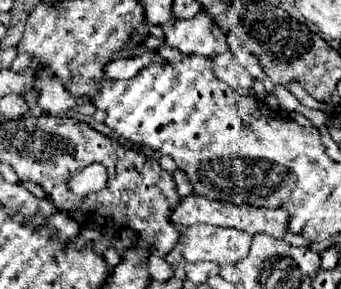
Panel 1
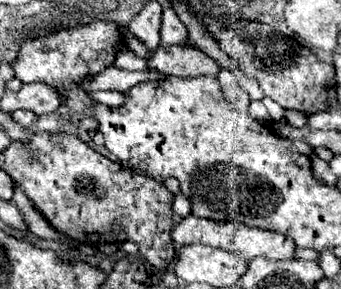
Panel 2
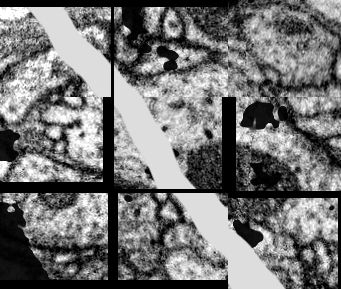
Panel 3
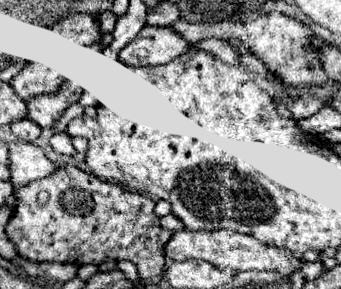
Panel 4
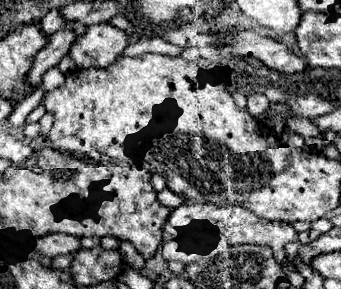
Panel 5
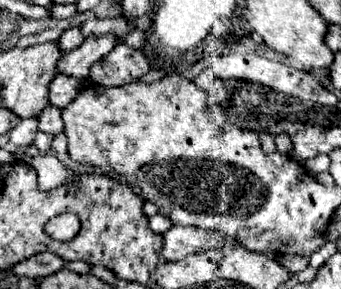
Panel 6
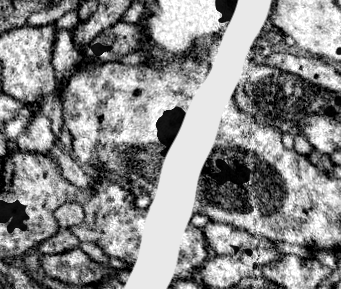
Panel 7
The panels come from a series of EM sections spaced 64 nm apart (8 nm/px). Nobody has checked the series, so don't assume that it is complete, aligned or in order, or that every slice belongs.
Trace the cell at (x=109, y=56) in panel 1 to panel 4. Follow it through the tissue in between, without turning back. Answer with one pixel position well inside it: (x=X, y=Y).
(x=44, y=75)

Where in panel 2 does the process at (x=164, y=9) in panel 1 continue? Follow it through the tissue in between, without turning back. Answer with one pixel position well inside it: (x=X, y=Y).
(x=146, y=25)

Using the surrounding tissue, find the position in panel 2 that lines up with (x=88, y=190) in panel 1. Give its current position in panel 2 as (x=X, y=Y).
(x=93, y=207)

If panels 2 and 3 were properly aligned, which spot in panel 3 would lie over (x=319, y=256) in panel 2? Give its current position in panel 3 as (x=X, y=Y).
(x=311, y=256)

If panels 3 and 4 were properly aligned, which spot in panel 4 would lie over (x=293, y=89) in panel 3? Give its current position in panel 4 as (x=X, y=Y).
(x=296, y=90)

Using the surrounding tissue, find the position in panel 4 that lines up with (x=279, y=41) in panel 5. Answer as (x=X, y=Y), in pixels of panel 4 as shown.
(x=337, y=42)

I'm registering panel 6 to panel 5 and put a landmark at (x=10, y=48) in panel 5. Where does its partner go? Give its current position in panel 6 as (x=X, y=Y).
(x=30, y=58)

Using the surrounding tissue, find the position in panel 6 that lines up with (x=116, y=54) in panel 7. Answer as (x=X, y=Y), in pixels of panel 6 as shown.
(x=116, y=75)

